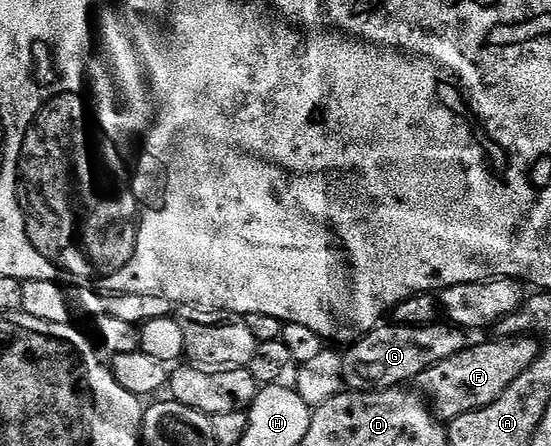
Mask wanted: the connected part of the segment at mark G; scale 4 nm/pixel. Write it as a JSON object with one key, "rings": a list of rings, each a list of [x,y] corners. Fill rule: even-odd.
{"rings":[[[434,323],[431,327],[420,327],[422,325],[375,327],[345,352],[345,386],[350,389],[361,388],[363,384],[373,385],[378,389],[400,387],[409,384],[409,379],[410,382],[417,380],[418,375],[424,373],[424,369],[440,361],[448,361],[448,357],[460,353],[468,346],[467,332],[463,328],[442,323]]]}

